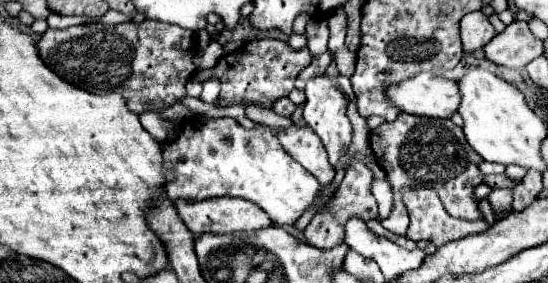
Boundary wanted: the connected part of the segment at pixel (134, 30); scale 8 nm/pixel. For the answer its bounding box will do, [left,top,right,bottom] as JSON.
[36,20,196,114]

